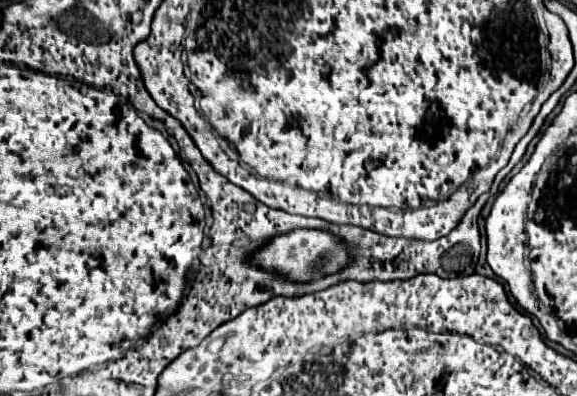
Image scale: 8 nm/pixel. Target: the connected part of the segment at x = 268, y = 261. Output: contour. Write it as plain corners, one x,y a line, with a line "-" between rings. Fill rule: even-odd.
296,229
292,233
274,237
270,243
266,243
256,255
254,255
256,263
266,267
266,269
274,269
278,273
288,275
292,281
312,281
318,279
320,275
326,273
336,273
338,269
342,269
342,265
346,265
348,261
348,253
346,247
332,237
326,231
314,231
314,229

